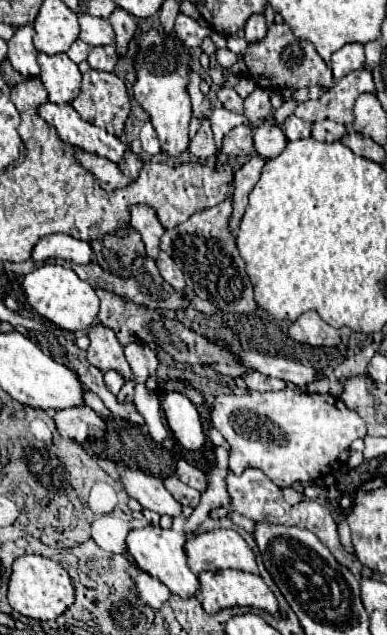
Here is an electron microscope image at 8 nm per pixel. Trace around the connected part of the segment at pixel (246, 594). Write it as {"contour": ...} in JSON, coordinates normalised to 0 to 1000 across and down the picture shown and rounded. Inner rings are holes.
{"contour":[[[561,898],[561,901],[519,901],[514,904],[514,932],[519,932],[519,954],[530,964],[556,967],[576,957],[597,954],[649,954],[649,957],[680,957],[700,967],[721,964],[711,935],[690,926],[690,920],[674,913],[669,904],[623,901],[623,898]]]}

